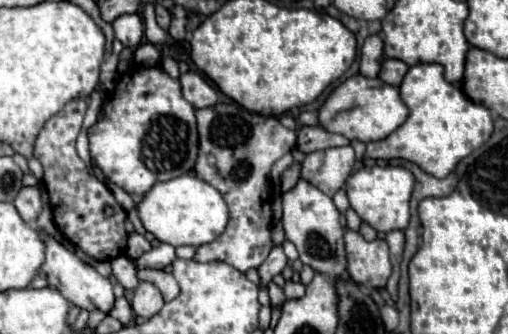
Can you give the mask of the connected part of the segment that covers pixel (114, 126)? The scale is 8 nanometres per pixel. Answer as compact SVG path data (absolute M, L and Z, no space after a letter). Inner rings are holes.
M134 67L120 75L120 81L104 105L104 117L88 129L90 159L108 177L108 181L122 187L126 193L144 195L156 181L168 181L192 171L198 153L198 131L194 107L182 97L180 83L172 79L162 67Z

